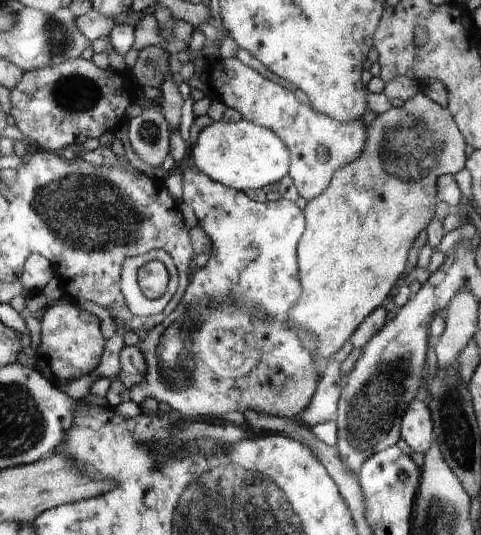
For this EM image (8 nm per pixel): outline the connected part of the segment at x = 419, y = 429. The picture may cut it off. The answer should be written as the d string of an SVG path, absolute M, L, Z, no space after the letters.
M423 397L410 402L405 416L402 418L401 438L415 452L425 454L433 447L434 422Z

